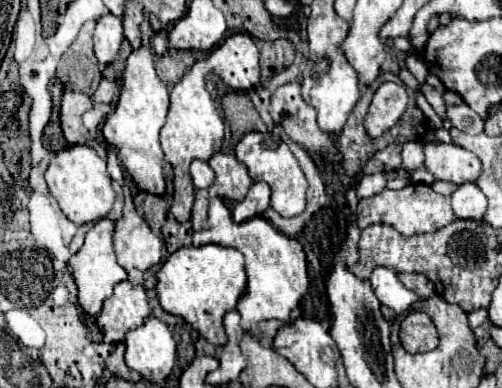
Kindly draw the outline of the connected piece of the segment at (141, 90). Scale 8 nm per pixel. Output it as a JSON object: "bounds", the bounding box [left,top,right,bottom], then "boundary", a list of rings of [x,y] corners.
{"bounds":[103,19,169,195],"boundary":[[[145,19],[141,25],[141,47],[133,51],[125,61],[125,77],[123,77],[123,89],[119,95],[119,103],[113,113],[107,115],[103,125],[105,141],[113,147],[117,147],[117,155],[127,167],[131,179],[139,187],[139,191],[163,195],[165,193],[165,175],[163,175],[163,151],[159,145],[159,131],[165,125],[165,117],[169,111],[169,89],[165,83],[159,81],[155,67],[153,67],[153,55],[151,55],[151,37],[153,29],[149,21]]]}

